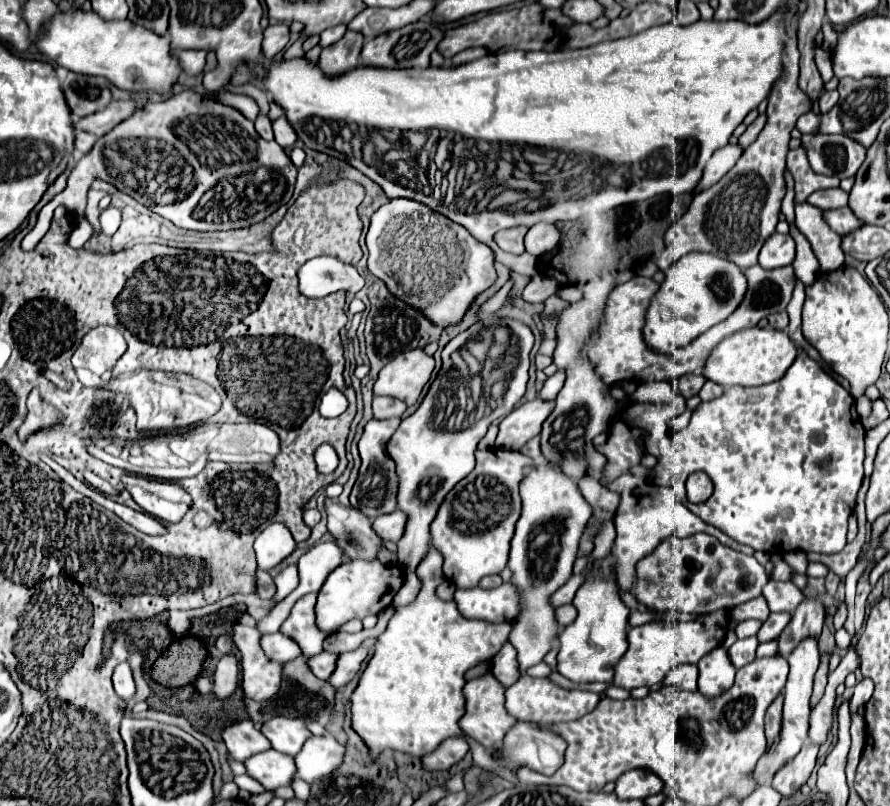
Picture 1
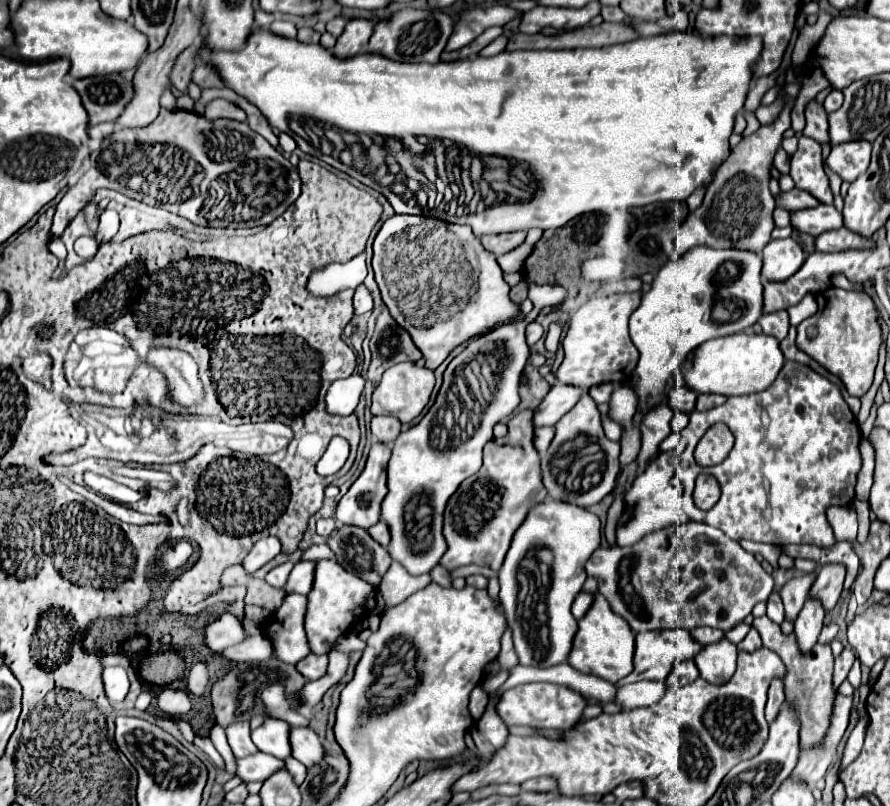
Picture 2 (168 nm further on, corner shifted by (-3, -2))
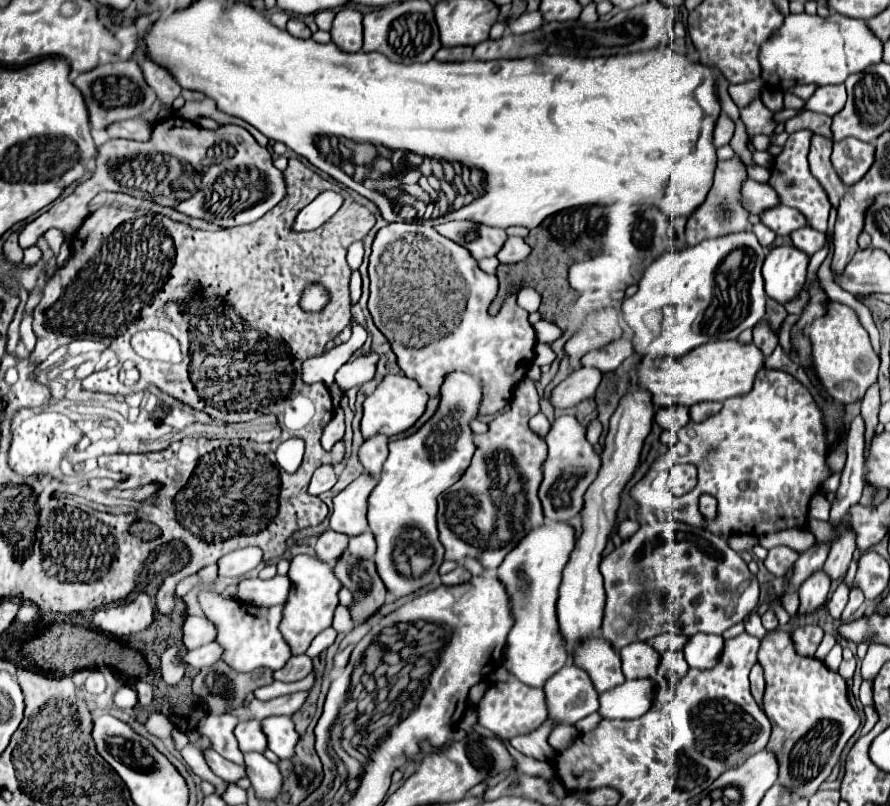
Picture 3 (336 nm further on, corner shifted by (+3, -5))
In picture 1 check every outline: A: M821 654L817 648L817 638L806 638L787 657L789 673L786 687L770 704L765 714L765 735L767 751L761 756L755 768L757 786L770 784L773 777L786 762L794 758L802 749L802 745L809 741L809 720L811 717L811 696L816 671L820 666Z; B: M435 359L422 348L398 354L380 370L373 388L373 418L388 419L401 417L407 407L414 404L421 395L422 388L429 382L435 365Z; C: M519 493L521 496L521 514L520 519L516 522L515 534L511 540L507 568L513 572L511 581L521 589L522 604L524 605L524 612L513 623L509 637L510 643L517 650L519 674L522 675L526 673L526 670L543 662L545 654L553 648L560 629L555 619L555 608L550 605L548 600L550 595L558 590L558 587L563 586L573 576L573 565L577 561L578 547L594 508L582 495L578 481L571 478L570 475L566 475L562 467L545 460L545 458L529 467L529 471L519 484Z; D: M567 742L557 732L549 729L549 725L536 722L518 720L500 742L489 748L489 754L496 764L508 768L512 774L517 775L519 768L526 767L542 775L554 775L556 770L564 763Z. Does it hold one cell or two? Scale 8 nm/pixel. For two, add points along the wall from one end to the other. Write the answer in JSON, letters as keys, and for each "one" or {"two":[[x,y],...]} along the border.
{"A":{"two":[[782,694],[781,730],[775,743],[767,749]]},"B":{"two":[[373,395],[395,396],[400,398],[407,406]]},"C":"one","D":"one"}

